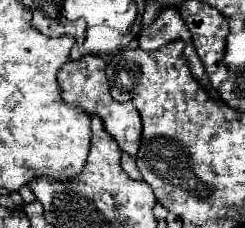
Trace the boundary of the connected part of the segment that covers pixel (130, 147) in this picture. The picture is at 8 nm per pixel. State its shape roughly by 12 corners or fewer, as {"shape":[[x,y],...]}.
{"shape":[[99,56],[69,60],[57,72],[61,98],[89,116],[131,158],[141,116],[109,94]]}

